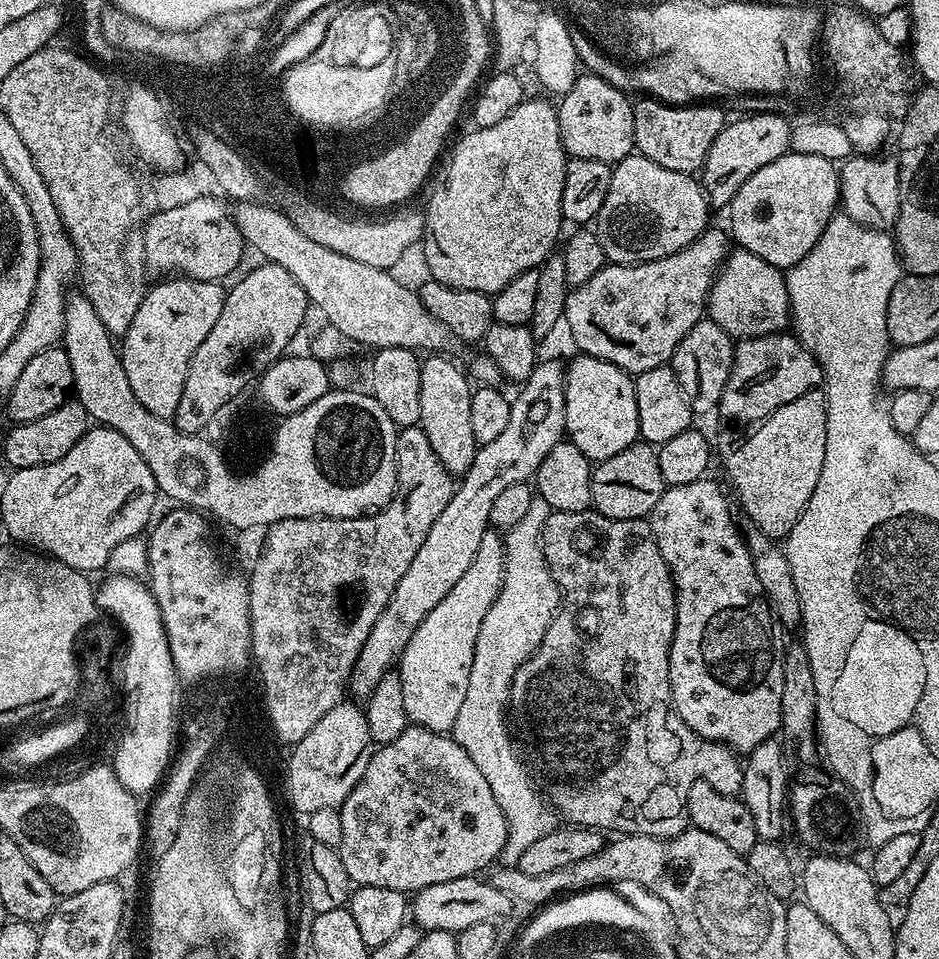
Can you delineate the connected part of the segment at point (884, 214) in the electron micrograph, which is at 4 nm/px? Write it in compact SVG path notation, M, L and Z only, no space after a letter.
M856 154L843 161L838 172L840 177L838 204L843 215L850 217L853 224L861 228L872 228L875 232L888 232L895 225L896 215L900 209L900 166L895 159L878 159L875 155Z

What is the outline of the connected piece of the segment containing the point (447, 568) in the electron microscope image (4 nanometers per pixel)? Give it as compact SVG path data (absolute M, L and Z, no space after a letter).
M541 359L530 374L530 378L525 380L517 391L521 392L512 400L510 423L507 424L506 430L502 430L502 434L498 434L498 438L494 438L494 442L477 447L474 462L470 462L470 470L466 470L462 479L455 485L446 510L442 510L442 514L438 514L434 526L430 526L430 534L426 534L426 542L422 542L422 550L418 550L418 554L414 554L414 562L410 562L410 570L406 570L406 574L402 574L402 582L398 582L386 610L382 612L378 622L374 622L374 626L370 630L370 638L366 638L366 642L362 646L362 654L358 654L358 662L352 671L351 695L353 692L354 695L361 696L361 698L371 696L374 686L378 686L378 682L383 678L385 672L389 671L391 664L388 663L391 660L393 663L404 651L414 630L418 630L418 626L424 621L426 614L430 614L430 610L434 610L434 606L438 606L438 602L442 602L442 598L446 598L446 594L450 594L450 590L454 590L454 582L458 582L458 578L462 578L462 574L466 574L470 562L474 562L474 554L478 554L482 534L489 531L490 505L494 502L494 498L498 498L498 493L506 490L506 486L531 481L535 477L538 466L542 466L542 458L546 458L546 454L550 454L550 450L554 450L554 446L565 439L565 375L566 368L563 363L560 365L556 360Z

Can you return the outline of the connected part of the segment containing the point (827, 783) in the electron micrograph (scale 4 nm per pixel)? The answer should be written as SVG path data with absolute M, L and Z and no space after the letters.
M821 768L797 770L797 784L795 780L786 796L790 824L791 827L792 824L796 827L798 839L805 840L810 847L816 848L812 850L819 850L825 856L848 858L856 848L858 801L843 780L834 778L831 771Z

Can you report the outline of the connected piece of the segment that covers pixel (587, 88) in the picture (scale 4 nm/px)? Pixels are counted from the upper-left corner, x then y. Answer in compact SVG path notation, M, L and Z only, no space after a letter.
M591 74L577 75L572 89L559 97L558 107L556 108L556 122L560 129L560 142L564 147L565 153L569 157L578 160L597 160L603 164L612 166L616 161L629 155L633 151L632 143L632 110L633 105L628 104L629 97L620 89L610 86L602 78Z

